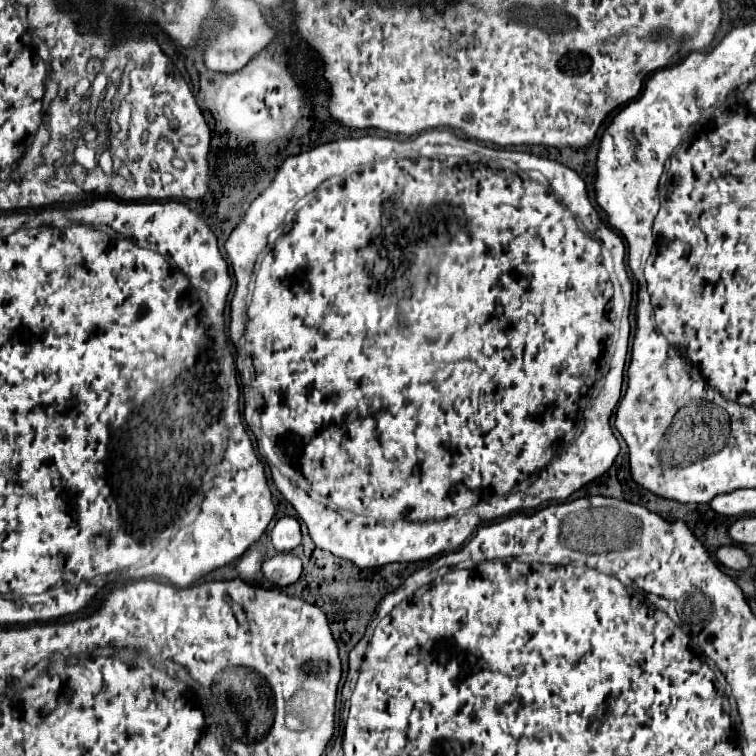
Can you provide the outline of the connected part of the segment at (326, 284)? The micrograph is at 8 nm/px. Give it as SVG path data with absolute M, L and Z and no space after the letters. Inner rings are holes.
M434 129L434 130L429 130L429 131L426 131L426 132L423 132L423 133L421 133L421 134L419 134L419 135L417 135L417 136L414 136L414 137L409 137L409 138L407 138L407 139L402 139L402 140L401 140L401 139L398 139L398 138L383 138L383 137L375 137L375 136L371 136L371 135L366 135L366 136L363 136L363 137L361 137L361 138L356 138L356 139L355 139L355 138L345 138L345 139L338 139L338 140L335 140L335 141L331 141L331 142L329 142L329 143L325 143L325 145L319 145L319 147L313 147L313 149L311 149L311 151L305 151L305 153L301 153L301 155L295 155L295 157L287 157L287 159L285 159L285 161L283 161L283 165L281 165L281 169L279 169L279 171L277 171L277 175L275 175L275 179L273 179L273 183L271 183L271 185L269 185L269 187L267 187L267 189L265 189L265 191L263 191L263 193L261 193L261 195L259 195L259 197L257 197L257 199L255 199L255 201L253 201L253 203L251 203L251 207L249 207L249 209L247 209L247 213L245 213L245 217L243 217L243 219L241 219L241 221L239 221L239 225L237 225L237 227L235 227L235 229L233 229L233 233L231 233L231 235L229 235L229 239L227 239L227 241L225 241L225 251L227 251L227 257L229 257L229 261L231 261L231 265L233 265L233 273L235 273L235 295L233 295L233 299L231 299L231 311L229 311L229 317L231 317L231 321L229 321L229 337L231 337L231 341L233 341L233 345L235 345L235 348L236 348L236 349L237 349L237 350L236 350L236 358L235 358L235 359L236 359L236 369L237 369L237 371L238 371L238 372L239 372L239 373L238 373L238 374L239 374L239 375L241 375L241 385L243 385L243 397L245 397L245 410L244 410L244 413L243 413L243 415L244 415L244 419L245 419L245 422L246 422L246 423L247 423L247 425L248 425L248 426L249 426L249 427L250 427L250 429L251 429L251 430L252 430L252 432L253 432L253 434L254 434L254 435L255 435L255 438L256 438L256 441L257 441L257 446L258 446L258 451L259 451L259 453L260 453L260 455L261 455L261 456L262 456L262 457L263 457L263 458L264 458L264 459L265 459L265 457L266 457L266 462L268 462L268 464L270 464L270 465L273 465L273 466L275 466L275 467L271 467L271 471L273 471L273 483L275 483L275 487L277 487L277 489L279 489L279 493L281 493L281 495L283 495L283 497L285 497L285 499L287 499L287 501L289 501L289 503L291 503L291 505L293 505L293 507L295 507L295 511L297 511L297 515L299 515L299 517L301 517L301 519L303 519L303 521L305 521L305 525L307 525L307 529L309 529L309 535L311 535L311 539L313 539L313 543L315 543L315 545L317 545L317 547L319 547L319 549L323 549L323 551L329 551L329 553L333 553L333 555L335 555L335 557L341 557L341 559L347 559L347 561L351 561L351 563L355 563L355 565L357 565L357 567L363 567L363 569L365 569L365 567L383 567L383 565L387 565L387 563L395 563L395 561L421 561L421 559L429 559L429 557L433 557L433 555L439 555L439 553L443 553L443 551L455 551L455 549L459 549L459 547L461 547L461 545L463 545L463 543L465 543L465 541L467 541L467 539L469 539L469 537L471 537L471 535L473 535L473 531L475 531L475 529L477 529L477 525L481 525L481 523L485 523L485 521L493 521L493 519L499 519L499 517L507 517L507 515L515 515L515 513L523 513L523 511L529 511L529 509L537 509L537 507L541 507L541 505L543 505L543 503L547 503L547 501L565 501L565 499L567 499L567 497L569 497L569 495L571 495L571 493L575 493L575 491L577 491L577 489L581 489L581 487L583 487L583 485L587 485L587 483L589 483L589 481L593 481L593 479L597 479L597 477L601 477L601 475L603 475L603 473L605 473L605 471L607 471L607 469L609 469L609 467L611 467L611 465L613 465L613 461L615 461L615 457L617 457L617 455L619 455L619 441L617 441L617 437L615 437L615 435L613 435L613 431L611 431L611 427L609 427L609 419L611 419L611 413L613 413L613 409L615 409L615 405L617 405L617 401L619 401L619 395L621 395L621 383L623 383L623 367L625 367L625 362L626 362L626 357L627 357L627 352L628 352L628 342L629 342L629 316L630 316L630 313L631 313L631 311L630 311L630 310L631 310L631 308L632 308L632 307L631 307L631 306L632 306L632 300L633 300L633 295L632 295L632 294L633 294L633 283L631 283L631 279L629 279L629 276L628 276L628 272L627 272L627 266L626 266L626 264L625 264L625 256L626 256L626 246L625 246L625 243L624 243L624 244L623 244L623 243L624 243L624 240L623 240L623 239L621 239L621 237L619 237L619 233L615 233L615 231L613 231L613 227L609 227L609 225L607 225L607 223L605 223L605 221L603 221L603 219L601 219L601 215L599 215L599 211L597 211L597 209L595 209L595 205L593 205L593 203L591 203L591 199L589 199L589 193L587 193L587 187L585 187L585 181L583 181L583 179L581 179L581 177L579 177L579 175L577 175L577 173L575 173L575 171L573 171L573 169L570 169L570 168L569 168L569 167L566 167L566 166L565 166L565 165L562 165L562 164L561 164L561 163L558 163L558 162L557 162L557 161L553 161L553 160L550 160L550 159L547 159L547 158L545 158L545 157L539 157L539 156L536 156L536 155L533 155L533 154L531 154L531 153L526 153L526 152L521 152L521 151L510 151L510 150L506 150L506 149L496 149L496 148L494 148L494 147L493 147L493 146L490 146L490 145L486 145L486 144L483 144L483 143L480 143L480 142L478 142L478 141L476 141L476 140L472 140L472 139L463 139L463 138L460 138L460 137L458 137L458 136L456 136L456 135L455 135L455 134L454 134L454 133L453 133L453 132L452 132L452 138L450 138L450 139L445 139L445 130L439 130L439 129ZM465 179L471 179L471 185L469 185L469 187L467 187L467 185L465 185L465 183L463 183L463 181L465 181ZM270 251L271 251L271 265L267 265L267 267L263 267L263 265L261 265L261 269L259 269L259 273L257 273L257 279L254 279L254 273L255 273L255 272L256 272L256 271L257 271L257 269L258 269L258 268L259 268L259 265L260 265L260 263L261 263L261 261L262 261L262 259L263 259L263 257L264 257L264 255L265 255L265 253L267 253L267 252L270 252ZM589 389L590 389L590 390L592 390L592 392L601 392L601 393L599 393L599 397L597 397L597 399L595 399L595 403L592 403L592 404L591 404L591 405L590 405L590 407L589 407L589 408L588 408L588 409L586 409L586 411L585 411L585 407L587 407L587 403L589 403L589 399L587 399L587 397L589 397ZM581 417L583 417L583 429L582 429L582 431L581 431L581 433L579 433L579 435L577 435L577 421L579 421L579 419L581 419ZM278 451L281 451L281 453L283 453L283 457L285 457L285 459L287 459L287 461L289 461L289 462L287 462L287 461L284 461L284 462L283 462L283 461L282 461L282 462L281 462L281 459L280 459L280 458L278 458L278 457L280 457L280 455L278 455L278 454L276 454L276 453L277 453L277 452L278 452ZM286 466L290 466L290 467L291 467L291 469L292 469L292 470L293 470L293 472L292 472L292 473L291 473L291 474L290 474L290 473L289 473L289 475L288 475L288 474L287 474L287 472L285 472L285 473L284 473L284 472L280 472L280 470L281 470L281 469L285 469L285 468L284 468L284 467L286 467Z

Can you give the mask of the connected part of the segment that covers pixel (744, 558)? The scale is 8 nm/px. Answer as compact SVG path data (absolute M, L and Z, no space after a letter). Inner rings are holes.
M723 545L717 549L715 557L719 559L719 563L723 563L729 569L745 569L749 565L749 555L739 547L739 545Z

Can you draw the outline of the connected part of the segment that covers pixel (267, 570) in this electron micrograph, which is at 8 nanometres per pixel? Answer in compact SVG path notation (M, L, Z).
M277 553L263 563L263 575L279 587L291 585L301 575L301 559L291 553Z

